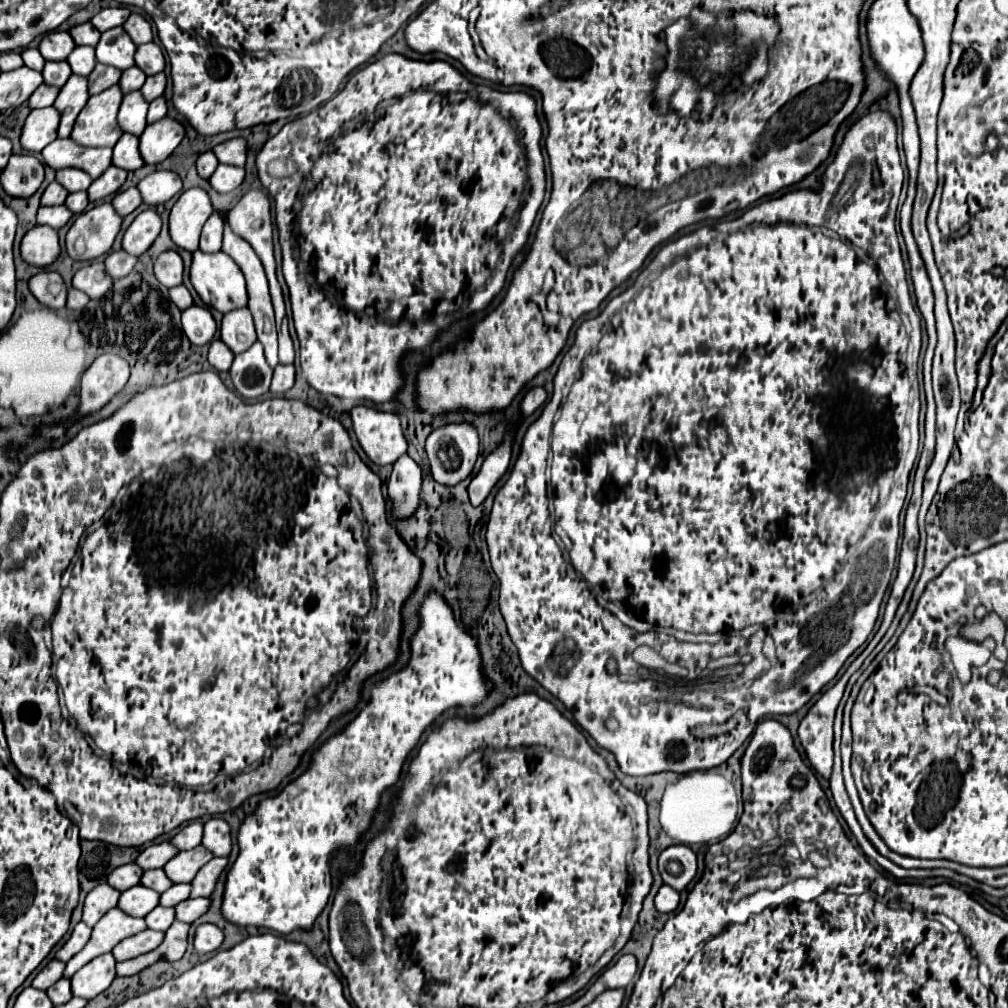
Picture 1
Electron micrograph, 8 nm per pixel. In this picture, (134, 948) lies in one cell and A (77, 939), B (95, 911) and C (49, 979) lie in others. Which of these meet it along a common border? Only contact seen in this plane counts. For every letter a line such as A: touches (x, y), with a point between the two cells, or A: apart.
A: apart
B: apart
C: apart

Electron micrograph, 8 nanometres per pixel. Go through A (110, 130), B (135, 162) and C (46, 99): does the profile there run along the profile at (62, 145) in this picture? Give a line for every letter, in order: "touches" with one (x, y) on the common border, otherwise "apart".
A: touches (88, 146)
B: touches (111, 156)
C: apart

